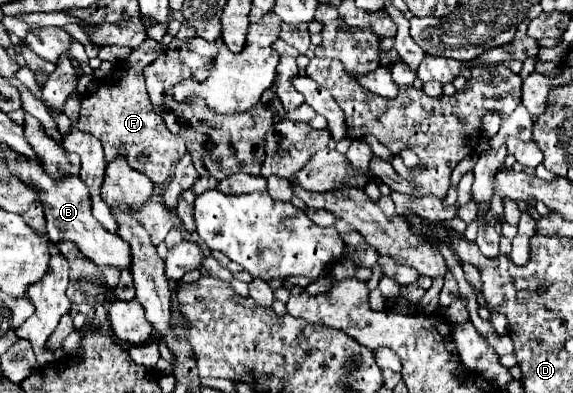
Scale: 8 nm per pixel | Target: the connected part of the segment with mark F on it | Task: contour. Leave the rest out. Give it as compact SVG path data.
M147 37L139 49L133 49L131 57L121 65L121 69L113 77L99 81L97 91L83 97L79 121L77 121L79 131L85 131L101 141L107 161L113 161L119 153L125 153L129 165L133 169L137 169L139 173L145 173L157 185L167 181L173 165L187 153L183 139L179 135L171 133L167 129L163 117L159 113L155 113L155 109L149 101L149 95L145 91L145 77L141 71L145 65L149 65L157 57L165 55L167 49L169 49L169 45Z

